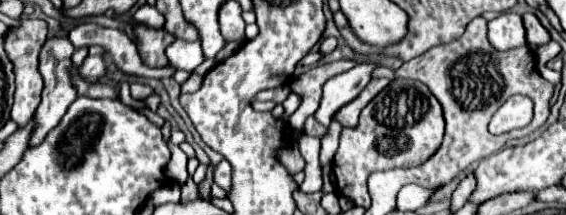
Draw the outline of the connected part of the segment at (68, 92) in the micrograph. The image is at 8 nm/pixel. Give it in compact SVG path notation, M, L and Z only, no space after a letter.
M68 35L62 37L50 37L42 51L40 51L40 73L44 77L44 91L42 91L42 103L38 105L36 111L36 131L34 137L30 141L30 145L38 145L46 133L58 125L58 121L62 119L62 115L66 113L66 109L70 107L70 103L78 97L78 91L72 83L72 61L71 56L75 51L74 45L70 43Z

